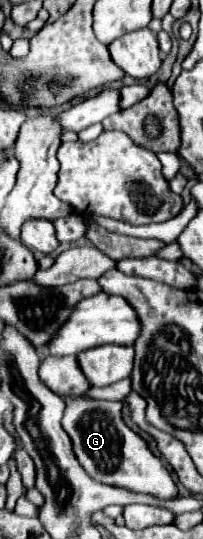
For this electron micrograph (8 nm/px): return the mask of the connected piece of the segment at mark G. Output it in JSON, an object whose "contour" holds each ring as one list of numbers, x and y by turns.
{"contour":[[68,396,64,400,66,412,62,418,62,428,72,438,74,454,92,478,132,492,148,492,162,500,178,496,178,490,162,460,156,458,148,450,148,444,124,424,122,402,90,400,84,396]]}

